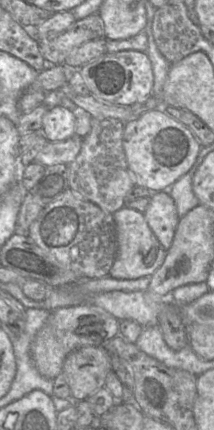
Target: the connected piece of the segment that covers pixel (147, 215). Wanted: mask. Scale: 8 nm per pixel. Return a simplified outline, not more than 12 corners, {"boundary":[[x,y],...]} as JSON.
{"boundary":[[166,190],[152,195],[143,215],[167,251],[180,220]]}

